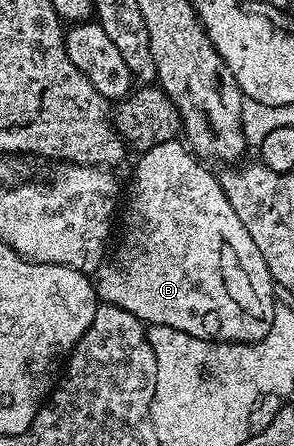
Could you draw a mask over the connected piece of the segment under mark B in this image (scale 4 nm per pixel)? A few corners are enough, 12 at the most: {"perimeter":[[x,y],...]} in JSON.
{"perimeter":[[182,142],[142,152],[96,296],[256,343],[277,287]]}

